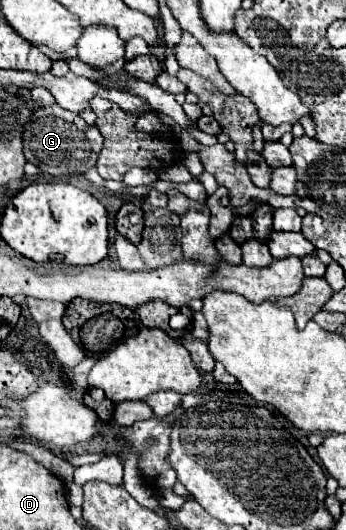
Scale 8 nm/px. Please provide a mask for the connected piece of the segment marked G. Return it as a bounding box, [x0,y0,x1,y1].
[23,105,103,175]

